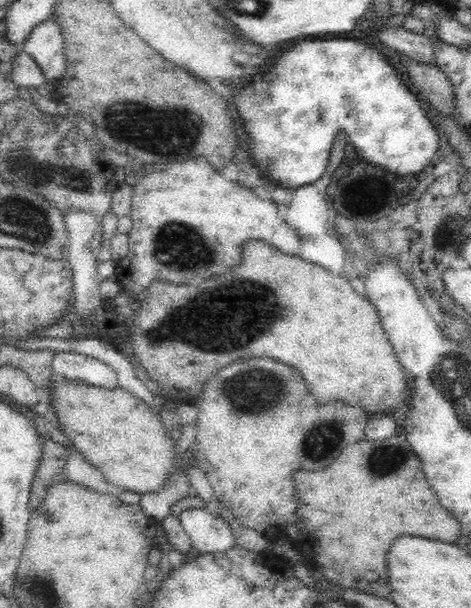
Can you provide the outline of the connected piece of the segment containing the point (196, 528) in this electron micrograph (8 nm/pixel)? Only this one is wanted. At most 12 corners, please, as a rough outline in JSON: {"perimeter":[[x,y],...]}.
{"perimeter":[[186,509],[180,524],[204,554],[240,546],[224,518]]}

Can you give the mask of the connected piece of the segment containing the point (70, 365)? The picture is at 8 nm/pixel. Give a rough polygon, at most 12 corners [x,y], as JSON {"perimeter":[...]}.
{"perimeter":[[55,353],[57,378],[118,387],[117,372],[80,353]]}

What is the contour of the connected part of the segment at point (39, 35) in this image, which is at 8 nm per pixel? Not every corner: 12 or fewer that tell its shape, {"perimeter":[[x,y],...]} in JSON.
{"perimeter":[[56,19],[36,23],[20,47],[48,83],[67,69],[66,39]]}

